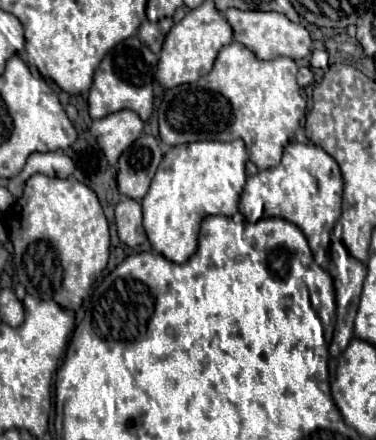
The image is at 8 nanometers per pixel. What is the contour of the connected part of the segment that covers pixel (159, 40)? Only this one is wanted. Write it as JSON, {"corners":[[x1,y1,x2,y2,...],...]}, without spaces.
{"corners":[[144,21,140,25,138,37,140,37,140,41,144,41,144,45,148,45,148,49,152,49,152,53,156,53,156,55,160,53,162,43,164,43,164,33,160,31,160,25,158,23]]}

